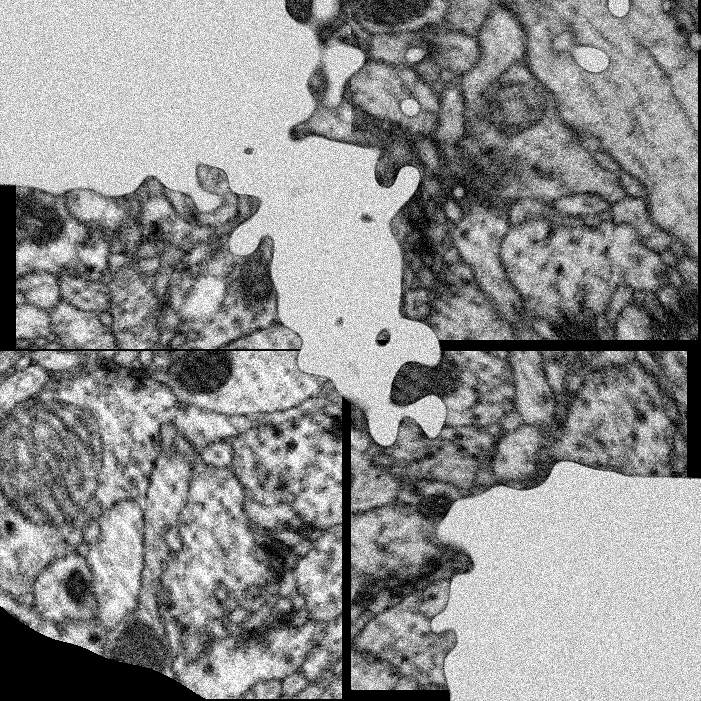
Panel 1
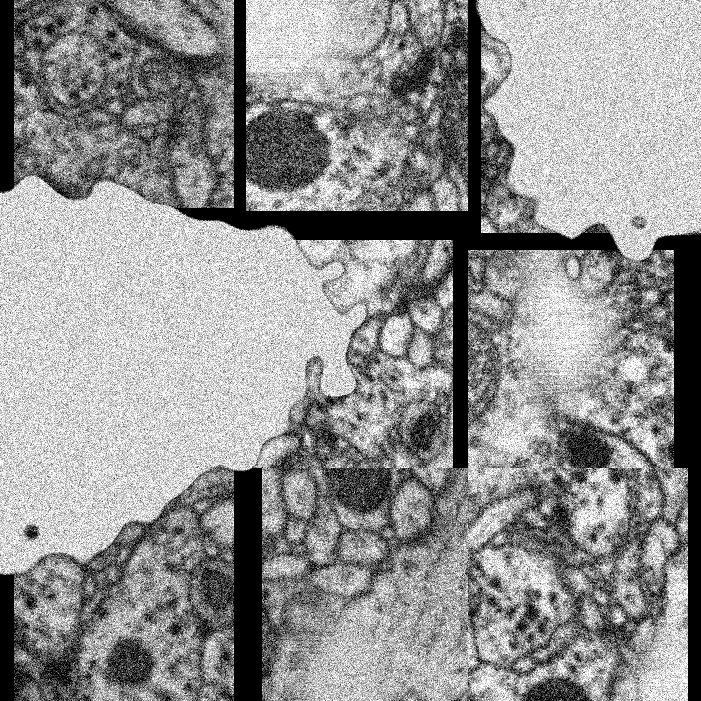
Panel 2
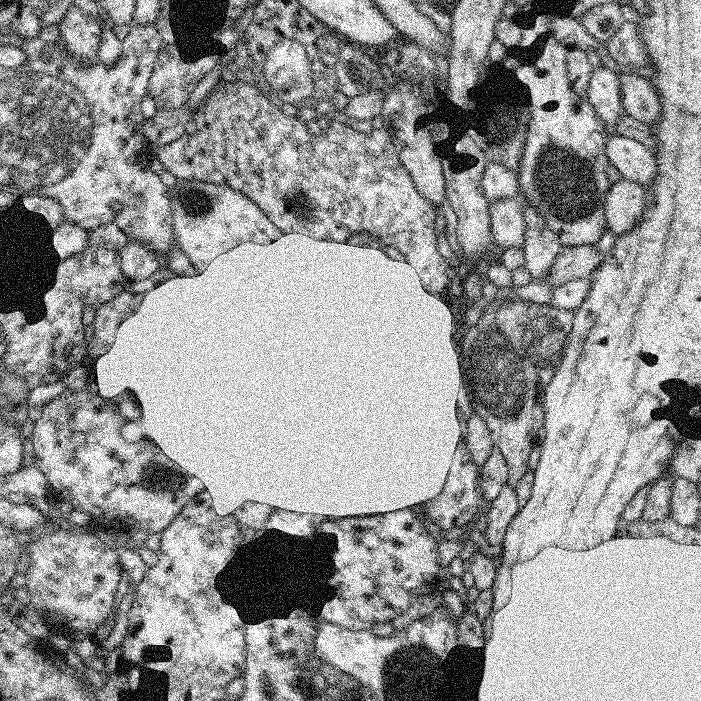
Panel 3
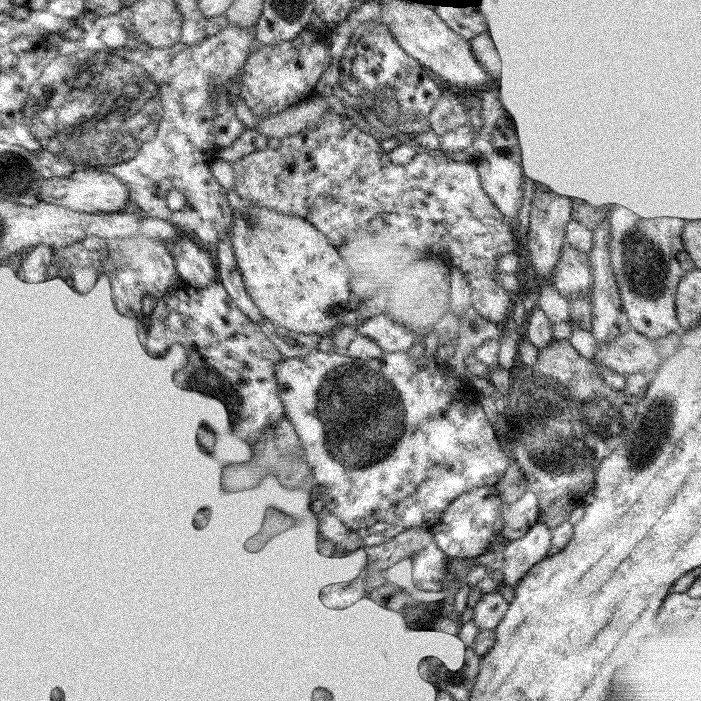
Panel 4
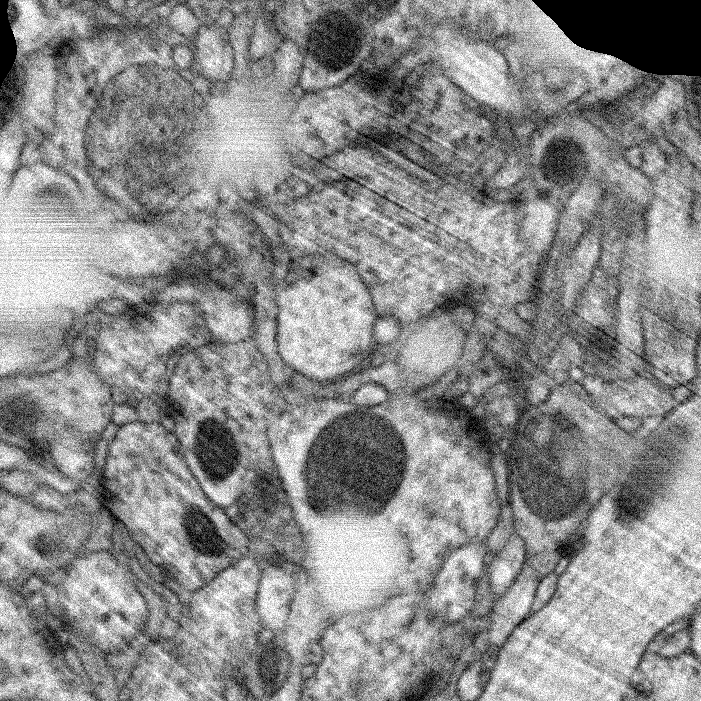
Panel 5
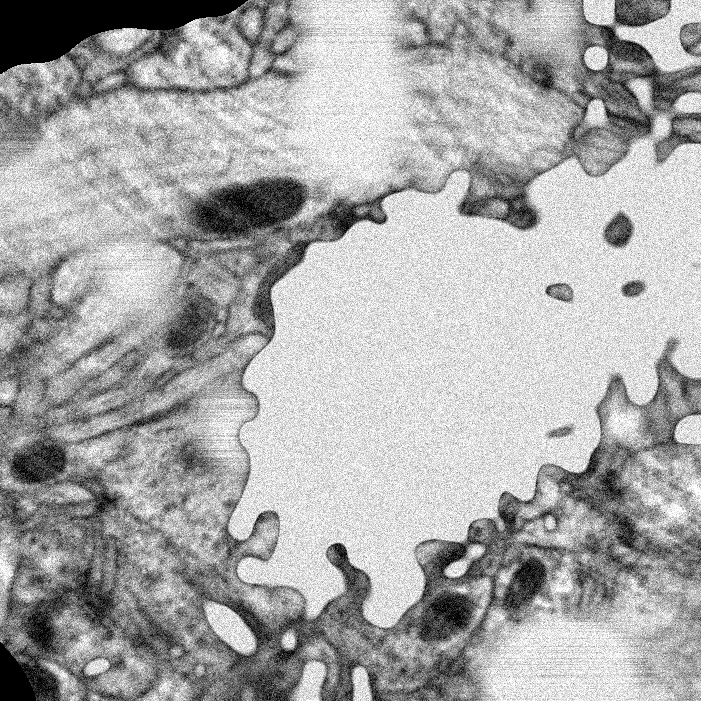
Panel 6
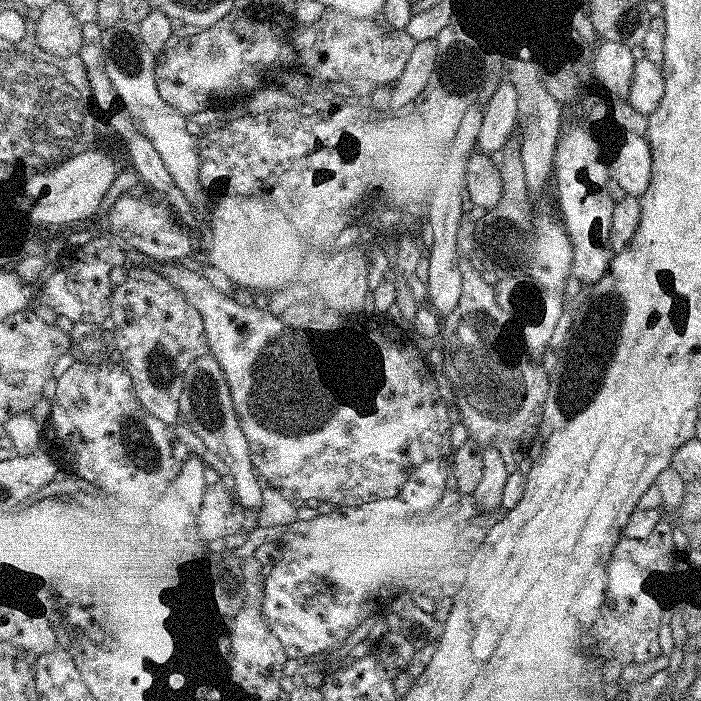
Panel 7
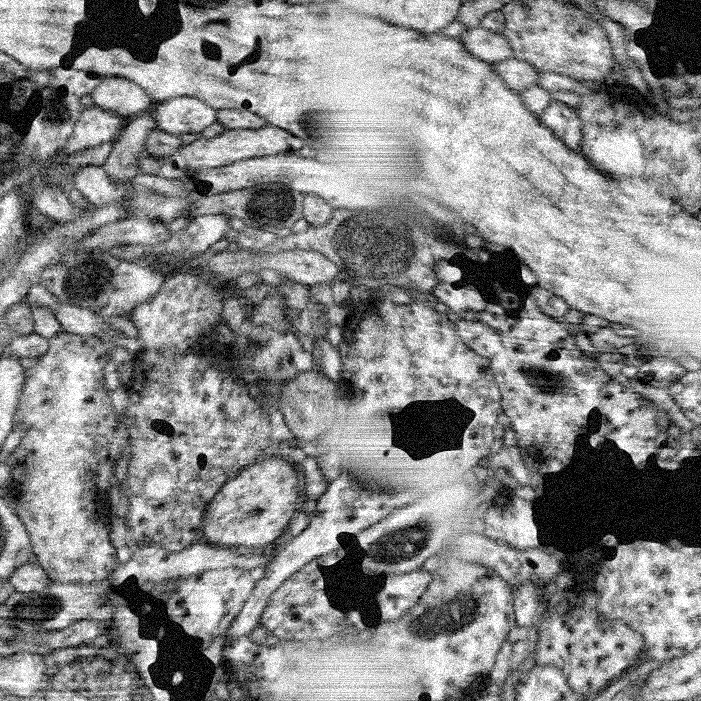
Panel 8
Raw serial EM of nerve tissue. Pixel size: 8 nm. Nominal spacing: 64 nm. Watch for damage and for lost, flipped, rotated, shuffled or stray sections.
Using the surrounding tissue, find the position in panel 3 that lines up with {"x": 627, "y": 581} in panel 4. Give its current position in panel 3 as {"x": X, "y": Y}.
{"x": 585, "y": 518}

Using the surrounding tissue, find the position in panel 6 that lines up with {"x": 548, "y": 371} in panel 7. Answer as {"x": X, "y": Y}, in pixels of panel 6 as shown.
{"x": 273, "y": 232}

